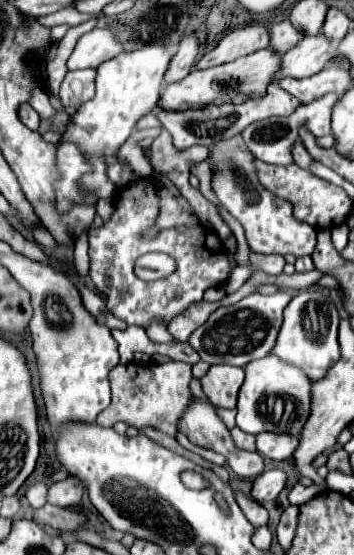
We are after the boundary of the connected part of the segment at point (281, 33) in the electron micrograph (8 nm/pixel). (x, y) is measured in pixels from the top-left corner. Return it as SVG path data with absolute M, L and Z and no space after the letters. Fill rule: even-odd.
M289 18L273 24L269 28L269 48L271 50L277 50L277 54L283 54L287 52L289 48L293 48L299 40L303 38L303 34L293 28L293 24L289 22Z

